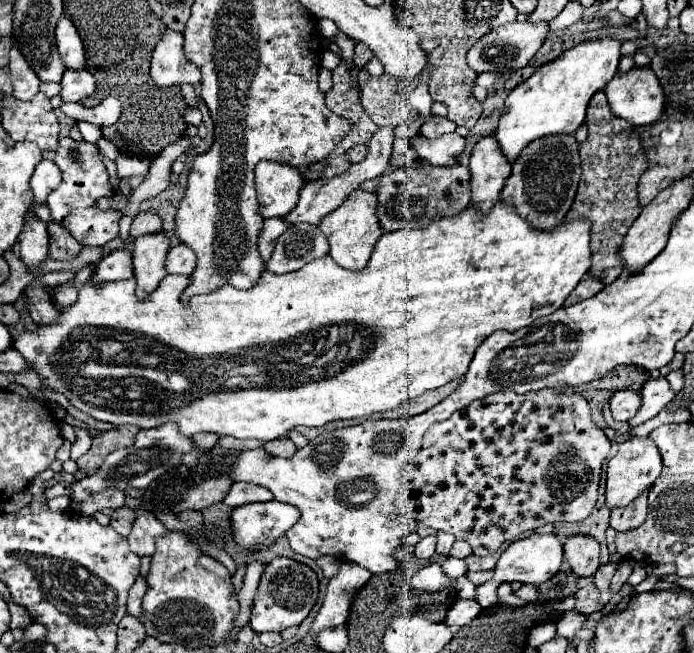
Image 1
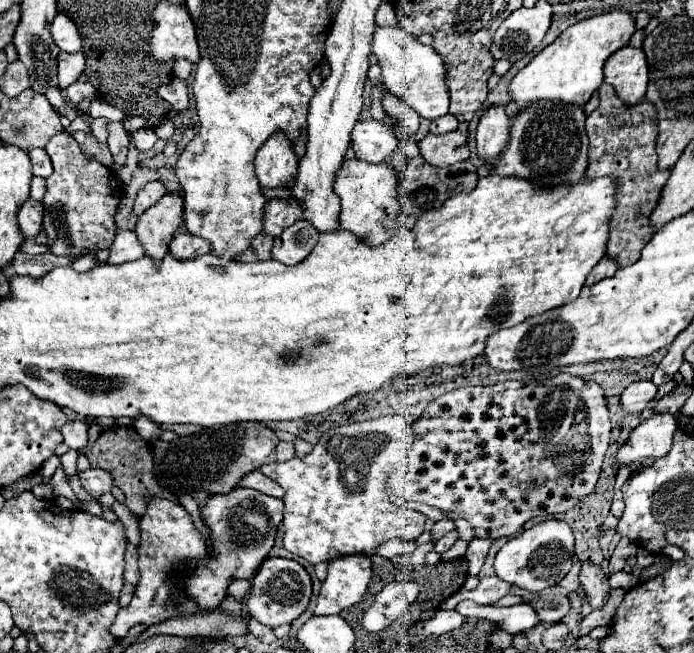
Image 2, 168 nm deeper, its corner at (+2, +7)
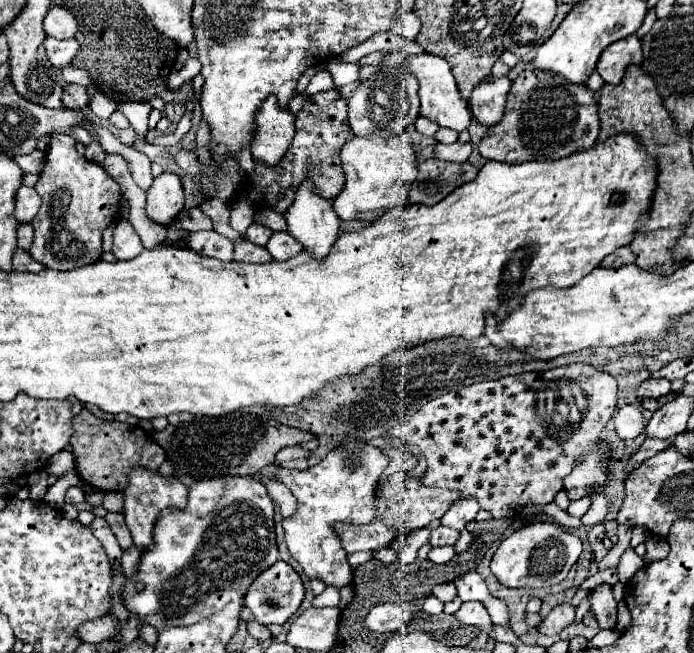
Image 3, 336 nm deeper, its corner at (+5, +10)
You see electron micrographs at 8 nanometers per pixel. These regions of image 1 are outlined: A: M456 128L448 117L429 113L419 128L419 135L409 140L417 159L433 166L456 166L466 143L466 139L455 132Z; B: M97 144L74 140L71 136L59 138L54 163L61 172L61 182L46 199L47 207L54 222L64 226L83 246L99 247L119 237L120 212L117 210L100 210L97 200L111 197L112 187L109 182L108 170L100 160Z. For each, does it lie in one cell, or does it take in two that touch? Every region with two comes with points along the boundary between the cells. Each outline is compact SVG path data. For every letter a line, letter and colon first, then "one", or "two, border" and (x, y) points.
A: two, border (454, 131), (443, 133), (433, 138), (419, 135)
B: one

